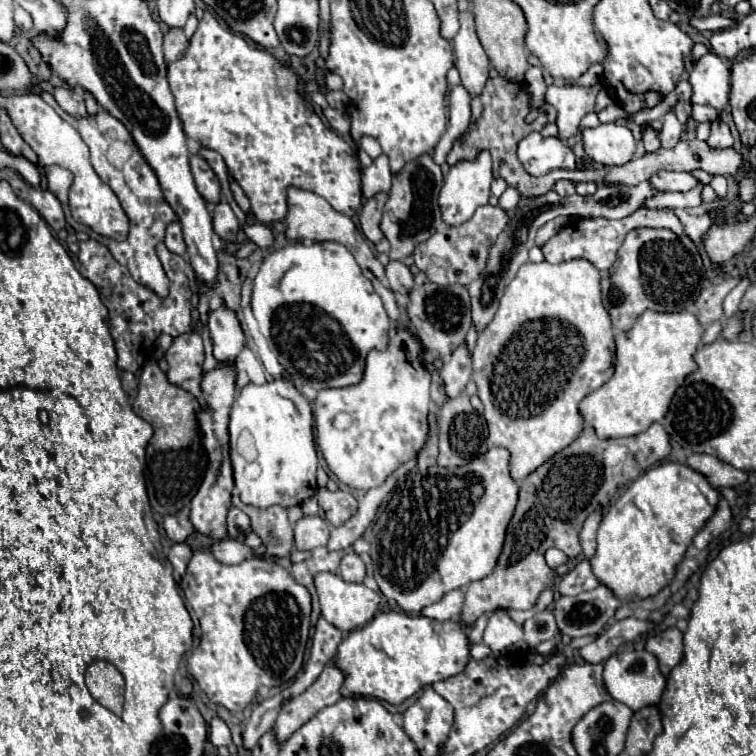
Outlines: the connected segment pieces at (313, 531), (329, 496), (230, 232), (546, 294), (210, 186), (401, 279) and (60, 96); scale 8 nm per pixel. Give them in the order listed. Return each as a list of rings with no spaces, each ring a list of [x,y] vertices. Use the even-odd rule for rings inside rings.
[[[303,516],[295,524],[295,548],[313,550],[325,546],[329,540],[329,524],[319,516]]]
[[[319,488],[315,496],[319,500],[319,506],[325,510],[325,518],[333,526],[343,524],[357,510],[357,500],[341,488],[335,490],[335,492],[331,492],[327,488]]]
[[[219,202],[213,210],[213,228],[225,242],[235,242],[239,222],[227,202]]]
[[[583,258],[577,260],[569,260],[569,262],[561,262],[561,264],[549,264],[549,262],[541,262],[541,264],[523,264],[517,272],[517,276],[507,284],[503,296],[501,296],[501,304],[499,310],[495,314],[495,318],[481,330],[479,338],[477,338],[477,346],[473,350],[473,382],[477,384],[477,394],[485,406],[485,420],[487,420],[487,428],[489,428],[489,442],[493,446],[501,446],[507,448],[511,458],[509,458],[509,468],[511,468],[511,478],[515,482],[521,482],[523,478],[527,478],[531,472],[535,472],[541,464],[545,464],[551,456],[555,456],[559,450],[567,448],[583,430],[583,418],[577,410],[579,402],[591,394],[593,390],[597,390],[601,384],[605,384],[611,376],[613,376],[613,356],[615,356],[615,342],[613,342],[613,332],[611,332],[611,320],[609,314],[601,302],[601,284],[599,284],[599,270]]]
[[[193,154],[191,156],[191,172],[195,176],[195,184],[199,194],[207,200],[207,202],[219,202],[221,200],[221,186],[219,180],[215,176],[215,172],[211,170],[211,166],[205,162],[205,158],[201,154]]]
[[[389,260],[389,264],[385,266],[387,270],[387,278],[389,278],[389,286],[393,292],[397,294],[407,294],[413,288],[413,274],[411,270],[397,260]]]
[[[55,88],[53,92],[57,104],[71,116],[75,118],[87,118],[87,110],[85,110],[85,98],[81,90],[73,90],[73,88]]]

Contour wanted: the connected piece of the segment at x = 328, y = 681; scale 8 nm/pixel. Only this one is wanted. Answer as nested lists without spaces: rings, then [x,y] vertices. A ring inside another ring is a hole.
[[[331,662],[323,668],[321,676],[303,694],[289,698],[281,706],[279,716],[275,720],[277,742],[285,742],[295,730],[299,730],[313,716],[317,716],[317,712],[339,702],[341,684],[343,684],[343,672]]]

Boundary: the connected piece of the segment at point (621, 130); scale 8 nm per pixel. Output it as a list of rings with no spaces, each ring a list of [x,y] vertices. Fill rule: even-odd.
[[[599,124],[597,128],[583,128],[585,154],[605,166],[621,166],[631,160],[635,152],[633,132],[625,124]]]

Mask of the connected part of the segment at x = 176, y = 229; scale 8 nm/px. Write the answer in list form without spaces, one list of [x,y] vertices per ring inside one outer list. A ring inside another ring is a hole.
[[[171,222],[165,230],[165,246],[179,256],[185,256],[185,242],[183,242],[183,234],[181,234],[181,224],[179,222]]]

